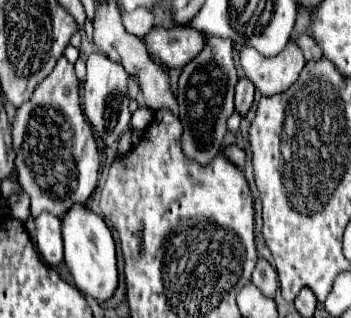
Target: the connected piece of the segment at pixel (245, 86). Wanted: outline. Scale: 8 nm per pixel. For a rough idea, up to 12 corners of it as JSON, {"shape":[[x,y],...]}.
{"shape":[[241,78],[235,86],[235,108],[247,114],[255,86]]}

